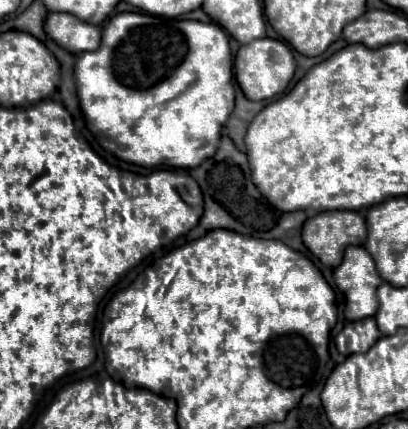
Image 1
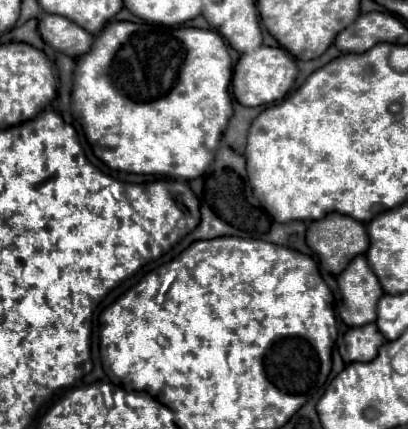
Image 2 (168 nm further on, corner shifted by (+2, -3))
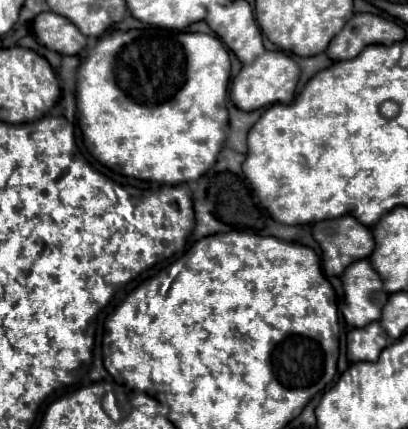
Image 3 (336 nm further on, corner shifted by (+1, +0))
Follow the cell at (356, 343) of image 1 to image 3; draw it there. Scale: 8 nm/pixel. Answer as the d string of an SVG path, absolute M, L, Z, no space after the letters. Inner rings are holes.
M374 321L366 327L352 329L347 335L347 357L352 362L374 362L380 351L388 345L386 331L382 331L380 323Z

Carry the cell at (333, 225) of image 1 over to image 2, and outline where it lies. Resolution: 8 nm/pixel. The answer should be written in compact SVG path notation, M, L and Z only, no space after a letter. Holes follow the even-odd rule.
M329 214L321 220L315 220L309 224L309 230L307 230L307 244L309 248L317 254L319 258L319 264L325 272L337 276L345 270L345 266L359 254L365 254L367 248L369 248L369 236L367 236L367 230L365 230L365 224L349 218L349 216L343 216L343 214Z

